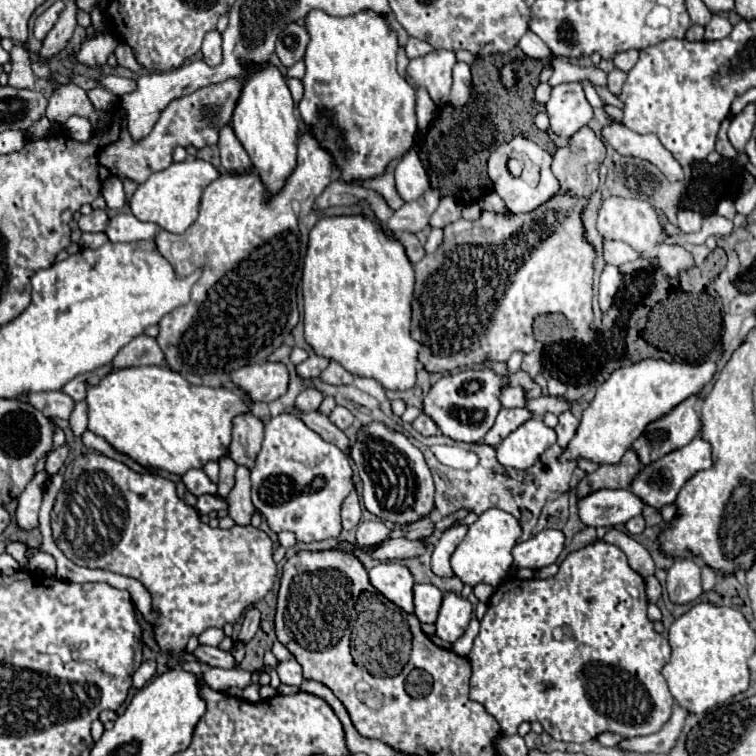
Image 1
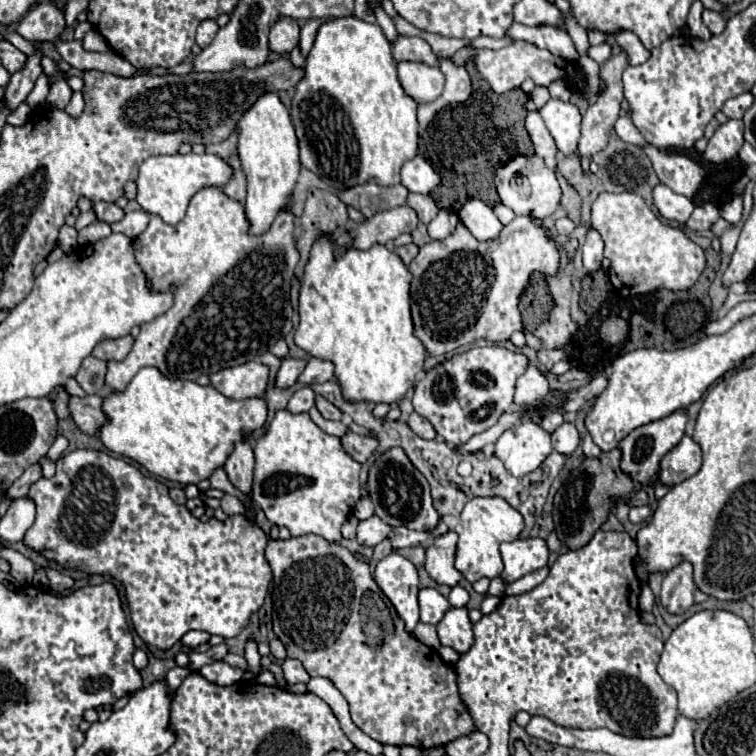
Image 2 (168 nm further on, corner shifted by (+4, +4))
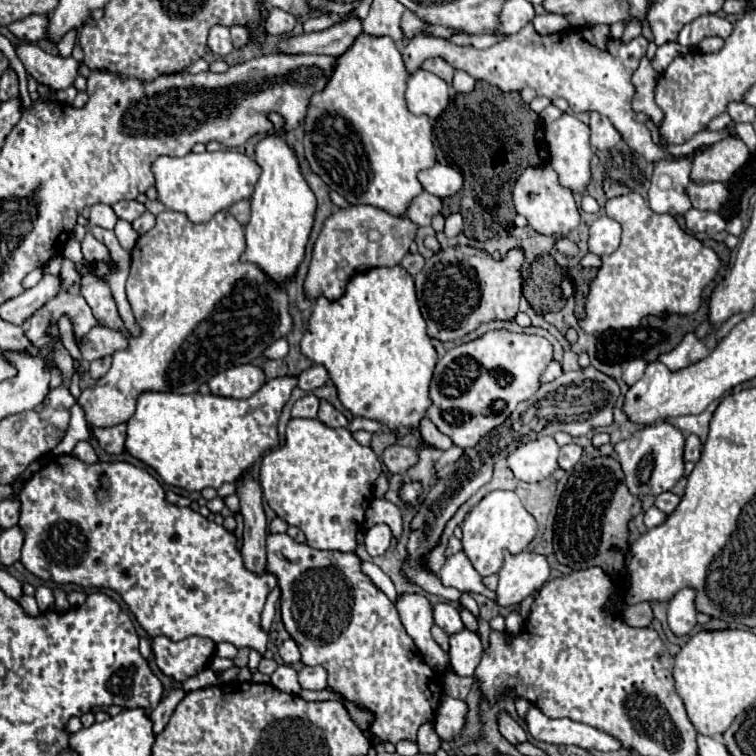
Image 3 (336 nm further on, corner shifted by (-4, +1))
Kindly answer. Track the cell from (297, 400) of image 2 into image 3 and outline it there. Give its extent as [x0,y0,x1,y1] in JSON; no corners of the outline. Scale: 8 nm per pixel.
[291,395,319,419]

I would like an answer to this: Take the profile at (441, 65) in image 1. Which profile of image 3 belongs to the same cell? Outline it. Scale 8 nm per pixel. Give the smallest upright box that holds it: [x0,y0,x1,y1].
[405,71,449,119]

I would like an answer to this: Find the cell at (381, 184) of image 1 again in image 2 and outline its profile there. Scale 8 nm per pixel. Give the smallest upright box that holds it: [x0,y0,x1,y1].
[407,194,441,224]

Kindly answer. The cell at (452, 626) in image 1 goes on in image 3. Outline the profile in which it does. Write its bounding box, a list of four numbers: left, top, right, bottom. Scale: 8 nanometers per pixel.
[449,629,483,677]

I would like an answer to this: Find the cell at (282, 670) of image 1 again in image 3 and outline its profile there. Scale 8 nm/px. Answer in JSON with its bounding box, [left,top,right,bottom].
[299,667,327,691]

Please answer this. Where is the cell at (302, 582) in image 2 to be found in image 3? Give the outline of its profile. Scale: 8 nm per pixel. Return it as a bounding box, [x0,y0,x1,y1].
[267,533,443,745]

